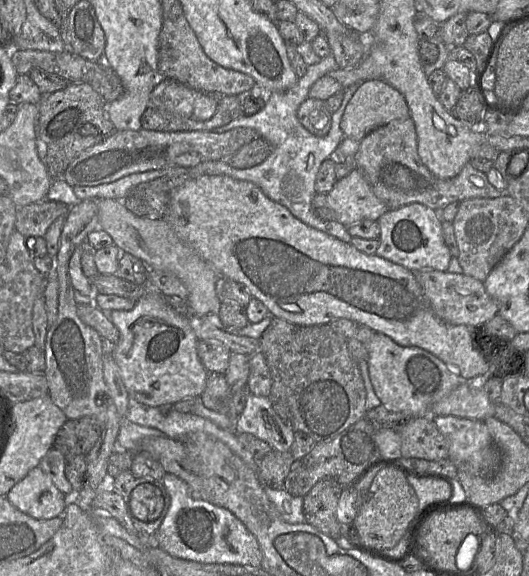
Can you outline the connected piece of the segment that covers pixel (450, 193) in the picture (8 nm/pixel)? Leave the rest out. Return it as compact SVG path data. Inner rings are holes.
M411 117L393 120L368 133L360 142L354 155L357 168L370 184L374 194L389 210L419 203L439 214L452 202L462 202L474 198L497 198L509 195L507 189L492 186L485 173L466 163L454 177L441 179L434 176L423 164L417 151L417 135Z

